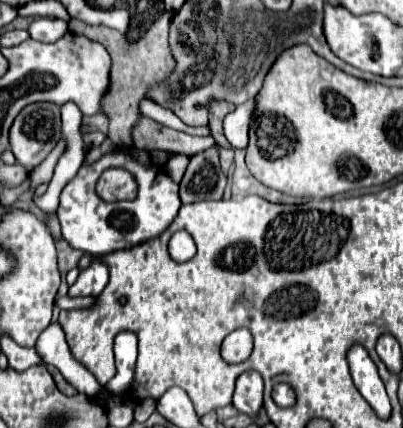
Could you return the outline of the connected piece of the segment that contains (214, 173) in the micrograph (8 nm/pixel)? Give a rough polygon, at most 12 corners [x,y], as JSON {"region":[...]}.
{"region":[[220,147],[190,157],[182,203],[222,199]]}

